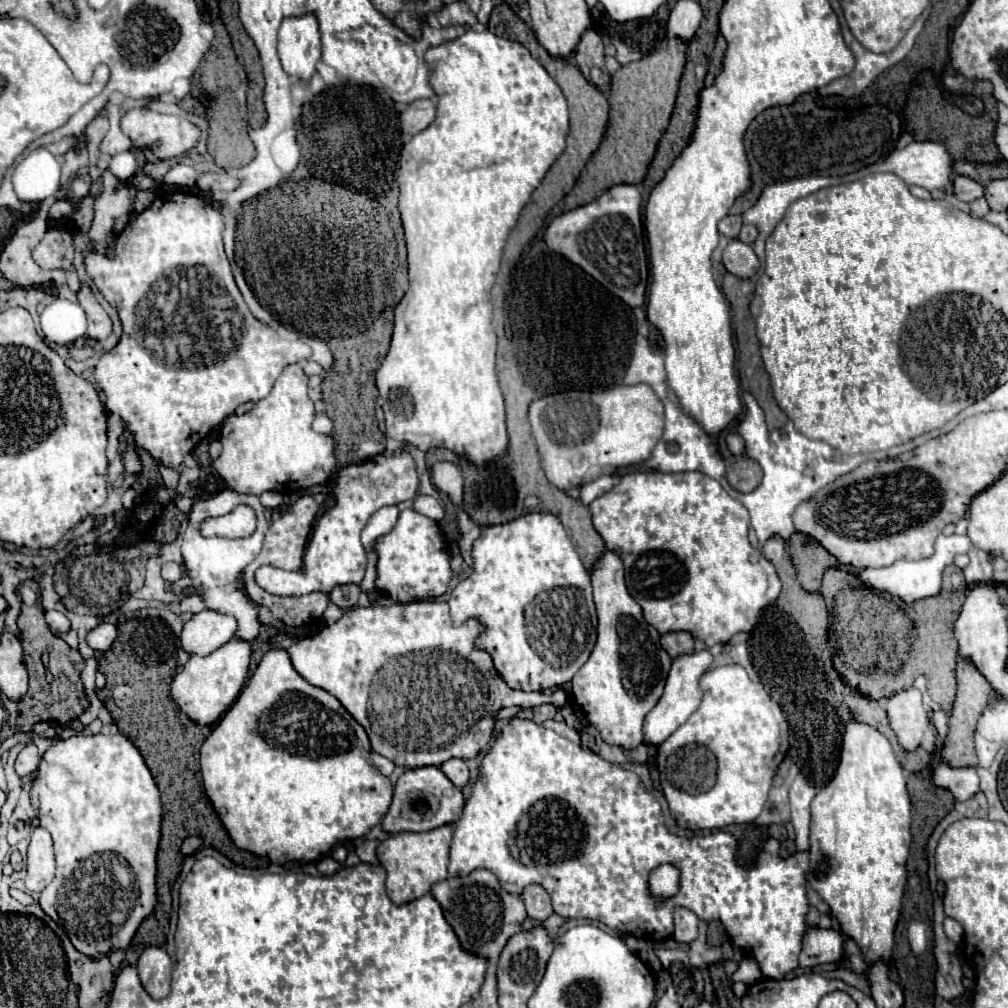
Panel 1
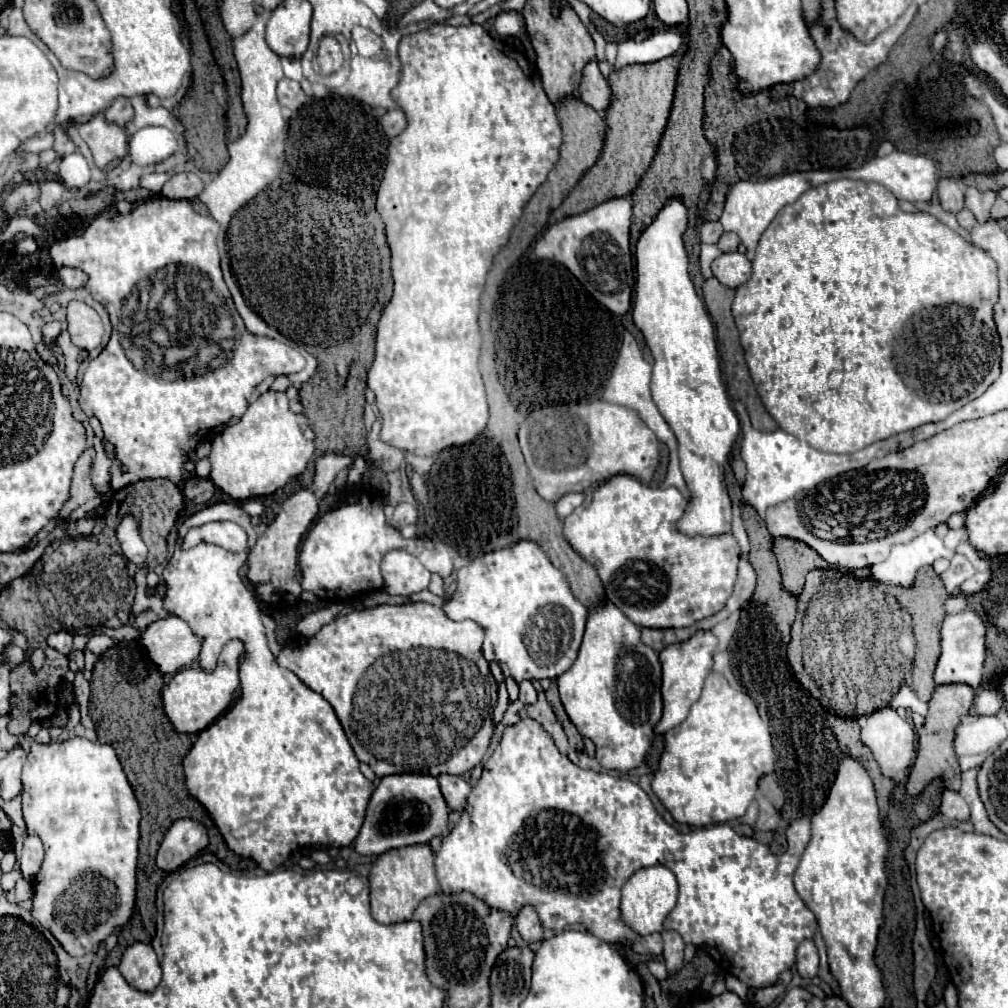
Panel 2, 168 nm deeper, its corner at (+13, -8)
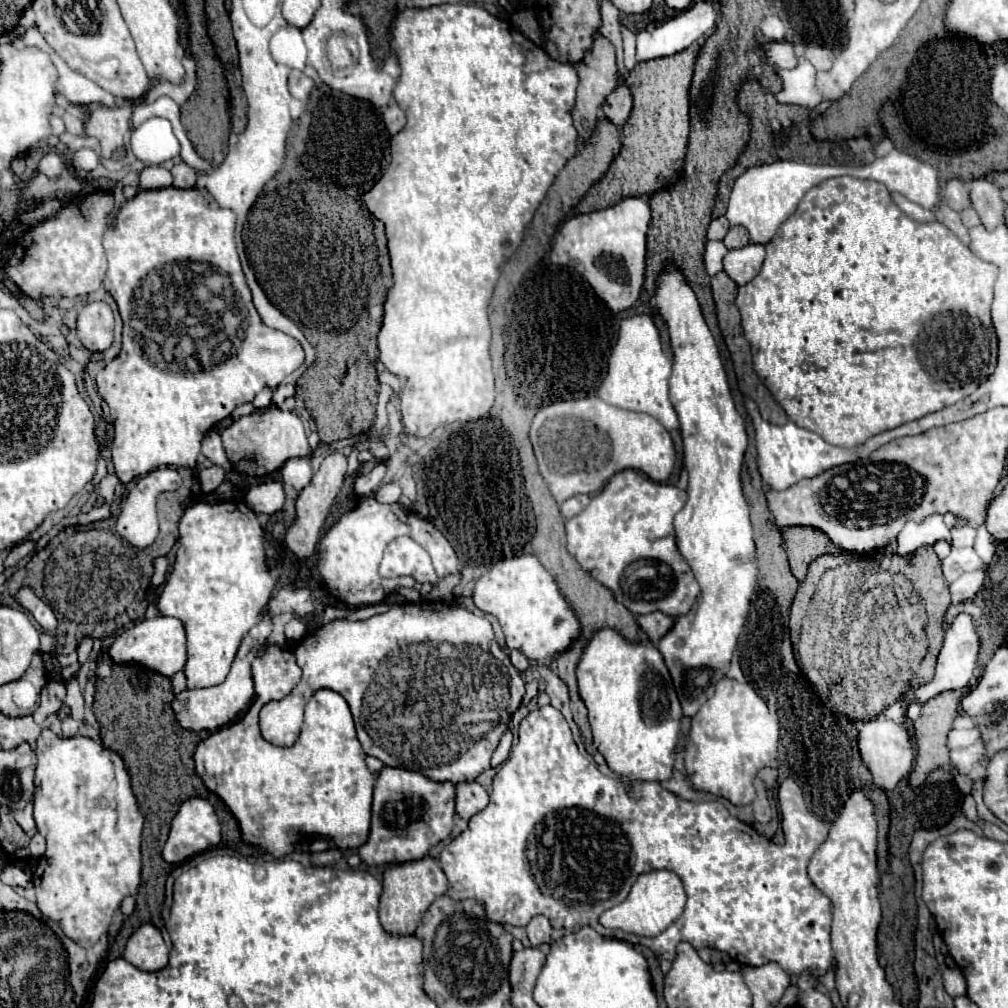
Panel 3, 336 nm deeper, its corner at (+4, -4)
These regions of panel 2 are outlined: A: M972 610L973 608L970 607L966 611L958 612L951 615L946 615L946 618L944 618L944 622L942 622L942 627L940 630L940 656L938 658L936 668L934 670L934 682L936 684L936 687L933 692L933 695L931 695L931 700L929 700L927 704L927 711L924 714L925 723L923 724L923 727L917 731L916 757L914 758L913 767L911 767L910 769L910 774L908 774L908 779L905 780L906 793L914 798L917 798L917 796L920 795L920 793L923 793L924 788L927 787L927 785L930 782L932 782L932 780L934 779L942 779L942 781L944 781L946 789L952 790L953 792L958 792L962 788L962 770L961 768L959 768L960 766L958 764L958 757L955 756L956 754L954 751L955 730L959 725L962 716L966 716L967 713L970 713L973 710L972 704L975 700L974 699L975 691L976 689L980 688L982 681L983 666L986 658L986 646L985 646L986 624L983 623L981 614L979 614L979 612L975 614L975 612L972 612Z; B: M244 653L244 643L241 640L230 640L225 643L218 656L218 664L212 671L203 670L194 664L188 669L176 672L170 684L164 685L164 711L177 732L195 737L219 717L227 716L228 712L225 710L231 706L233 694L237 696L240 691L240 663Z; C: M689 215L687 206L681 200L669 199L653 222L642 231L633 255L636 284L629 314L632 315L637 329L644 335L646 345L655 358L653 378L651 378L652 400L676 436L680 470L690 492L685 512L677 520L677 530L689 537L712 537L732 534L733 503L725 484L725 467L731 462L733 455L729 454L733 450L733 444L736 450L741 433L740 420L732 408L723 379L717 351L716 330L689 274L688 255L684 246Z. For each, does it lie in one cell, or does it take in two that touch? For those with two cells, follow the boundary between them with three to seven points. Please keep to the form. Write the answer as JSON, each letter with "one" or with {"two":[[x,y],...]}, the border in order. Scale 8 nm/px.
{"A":{"two":[[936,685],[960,682],[968,683],[975,689]]},"B":"one","C":"one"}

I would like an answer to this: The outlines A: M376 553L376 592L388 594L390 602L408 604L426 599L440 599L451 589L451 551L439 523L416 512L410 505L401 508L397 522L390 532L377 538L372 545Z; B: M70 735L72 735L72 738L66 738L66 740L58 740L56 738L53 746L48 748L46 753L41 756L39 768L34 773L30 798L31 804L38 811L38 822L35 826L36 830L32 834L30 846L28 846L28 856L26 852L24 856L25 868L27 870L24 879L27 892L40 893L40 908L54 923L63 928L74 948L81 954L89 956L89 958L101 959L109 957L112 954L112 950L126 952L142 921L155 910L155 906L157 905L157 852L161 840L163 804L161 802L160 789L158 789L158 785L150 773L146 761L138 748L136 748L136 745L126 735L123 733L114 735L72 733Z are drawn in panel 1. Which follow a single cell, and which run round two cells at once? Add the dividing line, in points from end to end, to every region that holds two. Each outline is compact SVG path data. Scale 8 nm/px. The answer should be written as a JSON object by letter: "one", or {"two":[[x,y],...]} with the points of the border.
{"A":"one","B":{"two":[[37,825],[50,835],[54,857],[53,878],[41,890],[41,893]]}}

